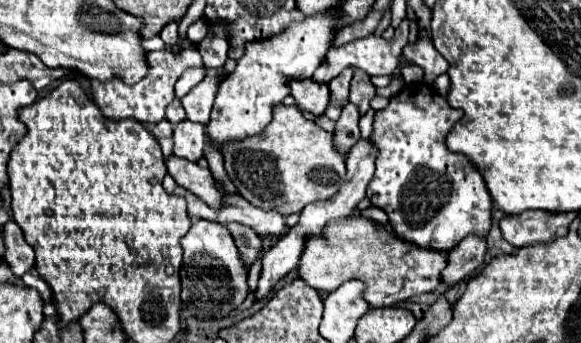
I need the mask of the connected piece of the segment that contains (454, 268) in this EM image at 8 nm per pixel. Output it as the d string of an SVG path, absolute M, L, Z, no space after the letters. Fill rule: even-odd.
M468 234L448 254L448 266L444 268L442 280L446 284L454 284L454 282L474 274L482 266L484 254L486 254L486 238L476 236L476 234Z

